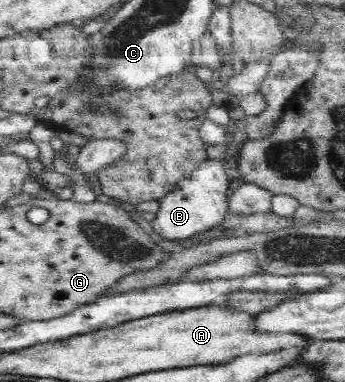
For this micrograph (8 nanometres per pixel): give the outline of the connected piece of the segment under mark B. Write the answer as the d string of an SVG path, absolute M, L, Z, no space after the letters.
M206 159L204 164L192 171L186 179L183 179L174 191L159 200L159 210L154 220L150 222L154 232L168 238L168 240L186 240L187 238L192 238L195 234L203 233L212 230L212 227L219 226L228 214L229 203L228 195L226 194L228 189L230 187L228 186L228 175L224 170L224 160Z

